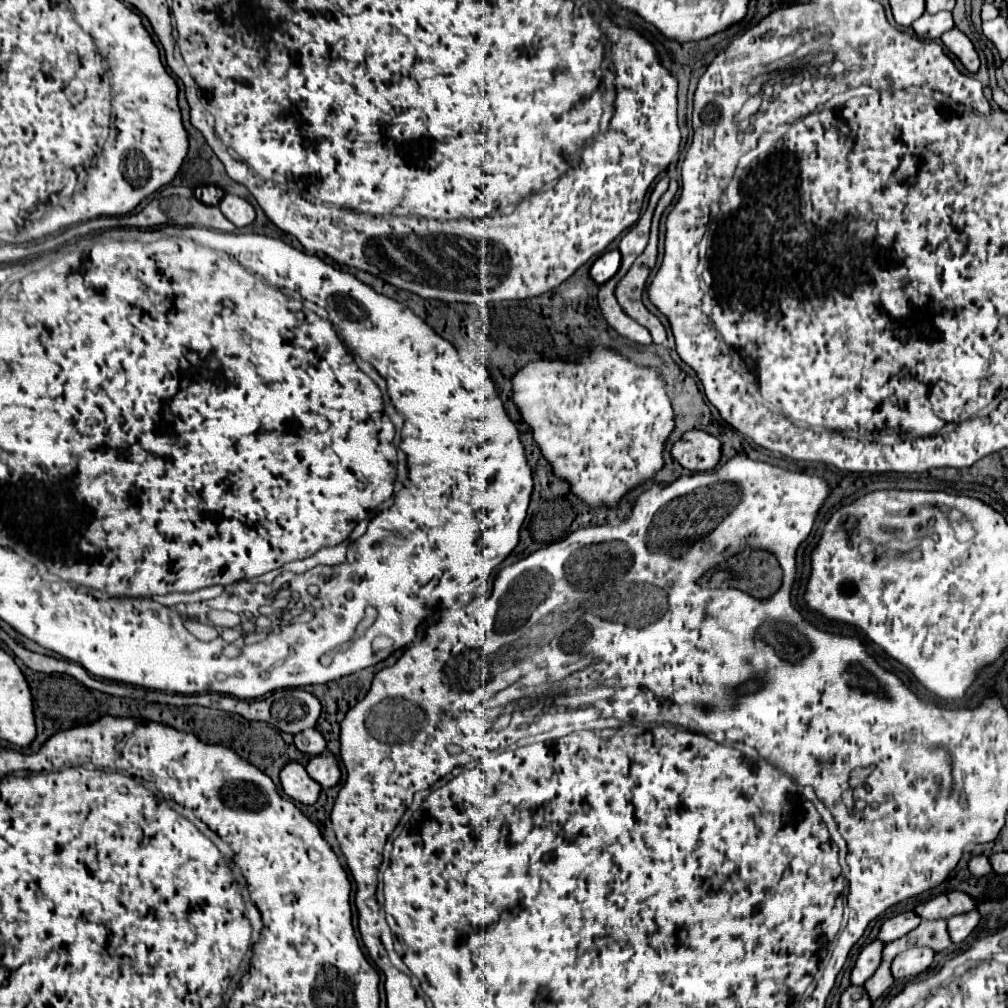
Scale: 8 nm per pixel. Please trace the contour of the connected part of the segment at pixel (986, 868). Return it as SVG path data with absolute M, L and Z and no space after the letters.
M984 855L972 857L970 863L968 863L968 869L970 869L970 873L976 875L976 877L984 877L984 875L992 873L992 865L990 865L988 857L984 857Z

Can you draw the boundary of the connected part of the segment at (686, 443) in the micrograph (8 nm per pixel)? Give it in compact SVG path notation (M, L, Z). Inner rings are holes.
M688 431L672 447L672 457L690 471L712 471L722 457L718 437L704 431Z

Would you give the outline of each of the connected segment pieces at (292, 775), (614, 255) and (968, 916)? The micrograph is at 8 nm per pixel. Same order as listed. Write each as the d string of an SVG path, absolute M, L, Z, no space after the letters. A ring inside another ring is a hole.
M290 761L282 773L280 773L280 785L282 791L300 803L316 803L318 795L320 795L320 785L316 785L316 781L312 781L312 777L308 777L308 771L304 769L302 763L298 761Z
M612 249L612 251L606 251L602 253L590 267L590 275L592 279L602 285L606 283L610 277L614 277L614 273L618 271L620 267L620 251L618 249Z
M970 911L970 913L962 913L960 917L950 917L948 919L948 933L952 937L954 943L962 943L980 923L980 913L978 911Z

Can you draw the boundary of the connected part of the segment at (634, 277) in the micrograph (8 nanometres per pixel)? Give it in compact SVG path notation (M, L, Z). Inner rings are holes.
M672 179L672 181L670 181L668 191L664 193L664 197L660 197L658 207L656 207L656 211L654 211L654 219L652 219L652 231L650 231L648 247L646 247L646 249L644 249L644 253L634 261L634 265L630 267L630 271L626 273L626 277L622 277L622 279L620 279L620 283L618 283L618 287L616 287L616 299L618 299L618 303L620 303L620 307L622 307L622 309L632 317L632 319L636 319L640 325L644 325L644 327L650 331L650 335L652 335L652 341L654 341L654 343L664 343L664 341L666 341L666 329L664 329L664 325L660 323L660 319L658 319L654 313L650 313L650 311L646 309L646 305L644 305L644 301L642 301L642 293L644 293L644 287L646 287L648 275L650 275L650 271L654 269L654 265L656 265L656 257L658 257L658 223L660 223L660 217L662 217L664 209L666 209L666 207L670 205L670 201L674 199L676 189L678 189L678 183L676 183L676 179Z

